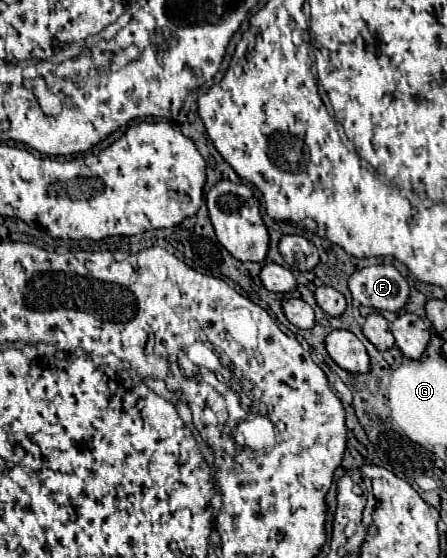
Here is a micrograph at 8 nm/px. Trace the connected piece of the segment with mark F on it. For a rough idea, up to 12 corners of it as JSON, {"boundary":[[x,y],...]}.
{"boundary":[[367,266],[349,278],[353,300],[399,312],[409,284],[395,266]]}

